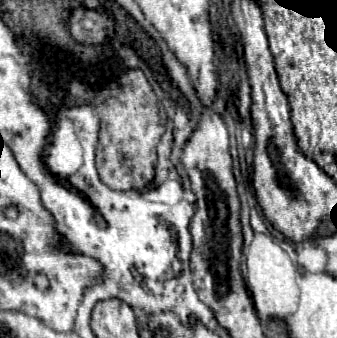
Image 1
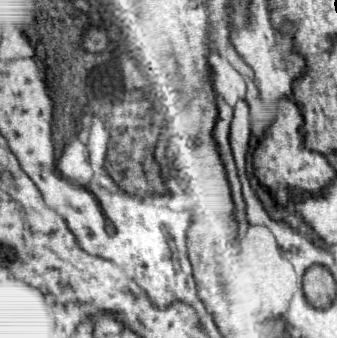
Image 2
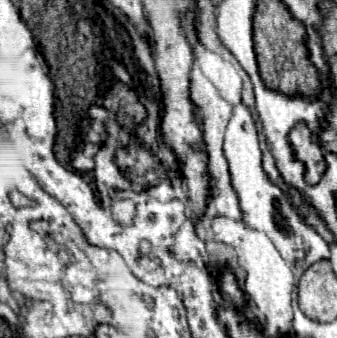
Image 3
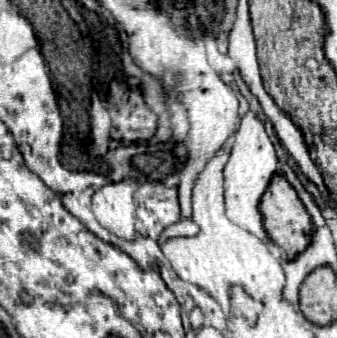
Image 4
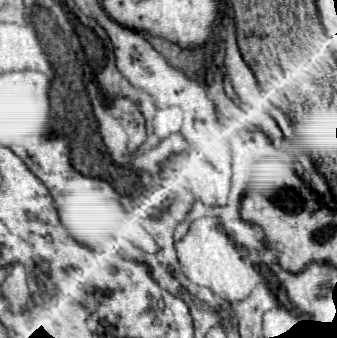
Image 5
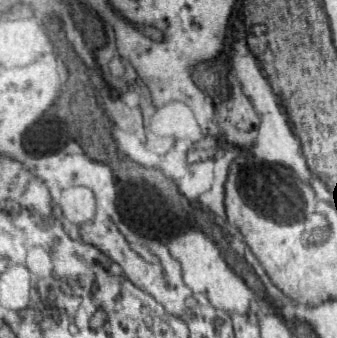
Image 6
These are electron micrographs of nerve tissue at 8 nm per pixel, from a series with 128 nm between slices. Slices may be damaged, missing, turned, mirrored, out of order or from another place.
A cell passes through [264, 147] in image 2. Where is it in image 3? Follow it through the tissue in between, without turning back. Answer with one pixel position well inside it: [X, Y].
[307, 151]

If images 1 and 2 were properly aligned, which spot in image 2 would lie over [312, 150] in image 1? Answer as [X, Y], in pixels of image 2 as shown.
[309, 144]

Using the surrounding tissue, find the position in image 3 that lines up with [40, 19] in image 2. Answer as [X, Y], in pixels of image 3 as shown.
[37, 13]

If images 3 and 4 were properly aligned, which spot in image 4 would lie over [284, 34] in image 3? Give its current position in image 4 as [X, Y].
[288, 35]

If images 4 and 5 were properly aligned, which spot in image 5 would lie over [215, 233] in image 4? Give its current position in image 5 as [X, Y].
[226, 224]

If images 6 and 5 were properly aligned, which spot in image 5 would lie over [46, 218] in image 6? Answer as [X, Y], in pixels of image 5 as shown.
[42, 221]

